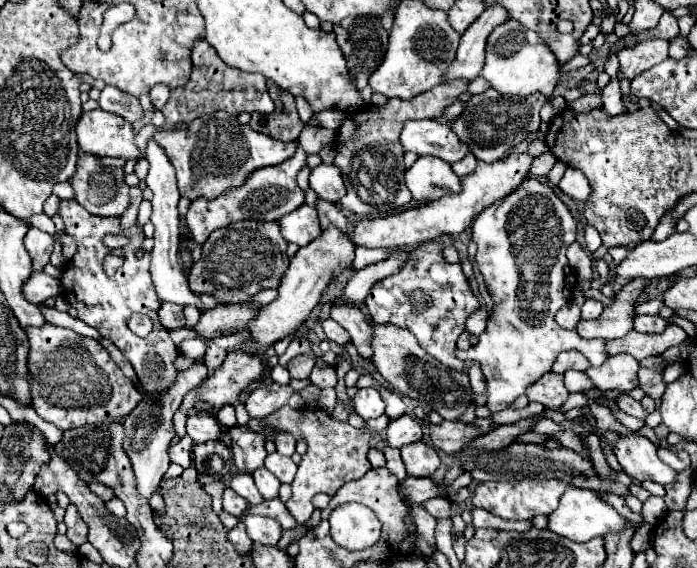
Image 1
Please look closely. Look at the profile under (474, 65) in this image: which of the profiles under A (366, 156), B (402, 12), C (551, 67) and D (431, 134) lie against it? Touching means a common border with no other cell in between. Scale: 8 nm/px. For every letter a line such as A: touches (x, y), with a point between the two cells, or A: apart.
A: touches (458, 78)
B: touches (454, 58)
C: touches (486, 44)
D: apart

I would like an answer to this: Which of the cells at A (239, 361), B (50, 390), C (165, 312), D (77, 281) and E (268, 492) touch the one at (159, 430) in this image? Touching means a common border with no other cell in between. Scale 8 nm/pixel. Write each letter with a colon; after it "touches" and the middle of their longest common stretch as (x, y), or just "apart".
A: touches (182, 404)
B: touches (135, 407)
C: apart
D: touches (163, 389)
E: apart

